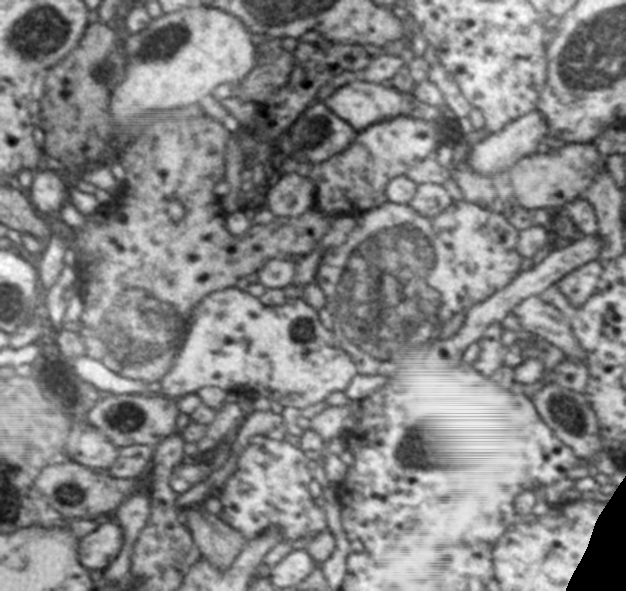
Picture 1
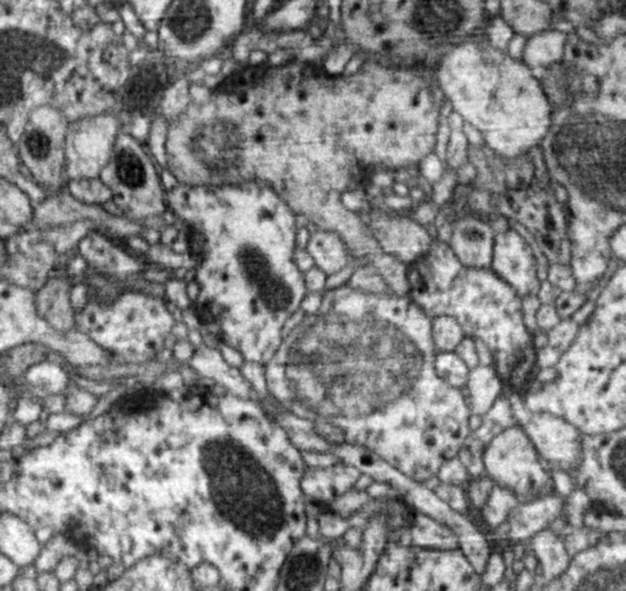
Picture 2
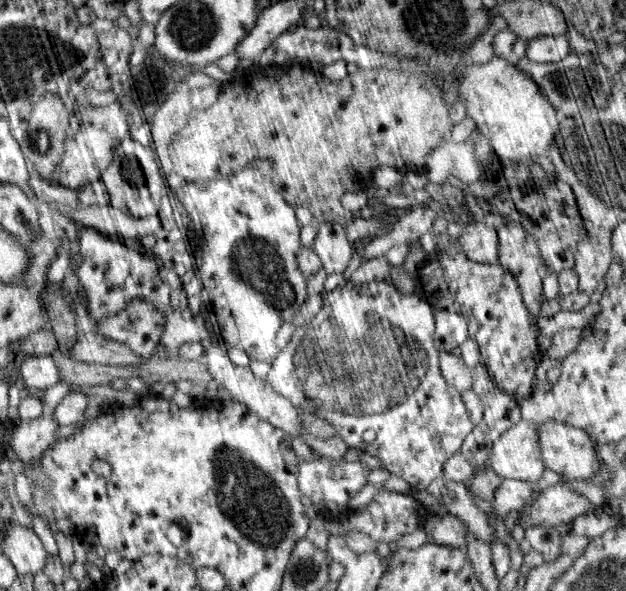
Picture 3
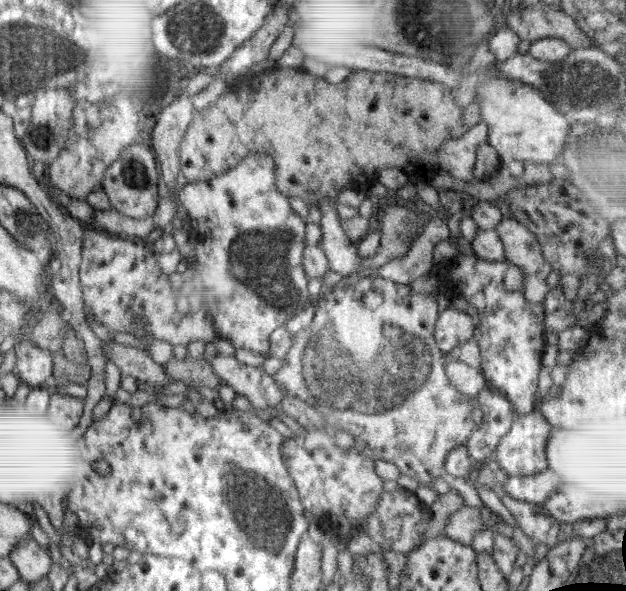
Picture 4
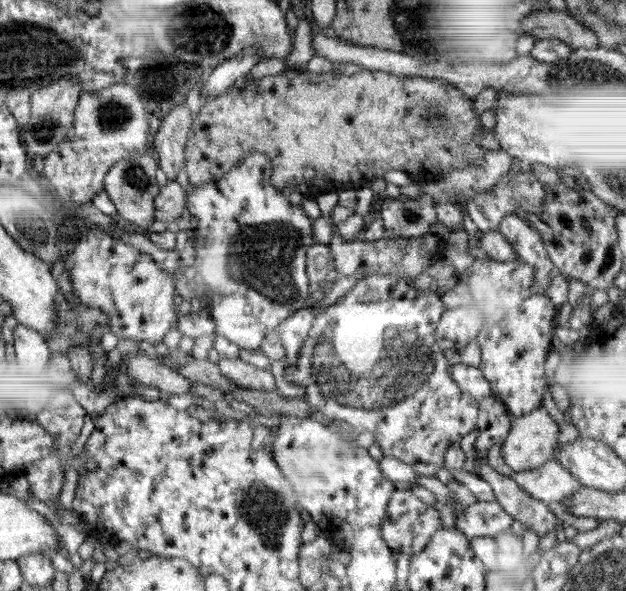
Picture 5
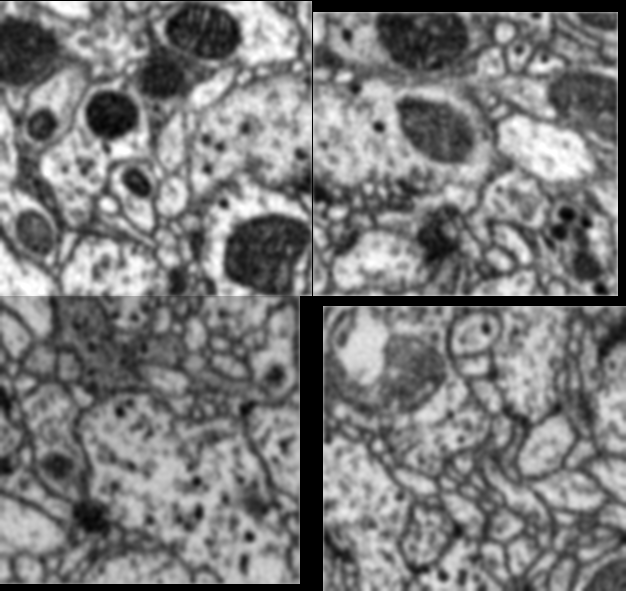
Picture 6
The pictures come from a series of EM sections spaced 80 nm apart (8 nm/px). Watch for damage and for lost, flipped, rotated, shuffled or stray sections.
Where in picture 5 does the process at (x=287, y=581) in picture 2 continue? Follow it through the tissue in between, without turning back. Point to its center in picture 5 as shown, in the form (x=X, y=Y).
(x=311, y=554)

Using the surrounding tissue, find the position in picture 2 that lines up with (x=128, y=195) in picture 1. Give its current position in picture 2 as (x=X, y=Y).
(x=335, y=86)

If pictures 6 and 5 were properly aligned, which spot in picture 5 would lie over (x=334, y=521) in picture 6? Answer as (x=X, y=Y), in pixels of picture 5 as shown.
(x=325, y=511)

